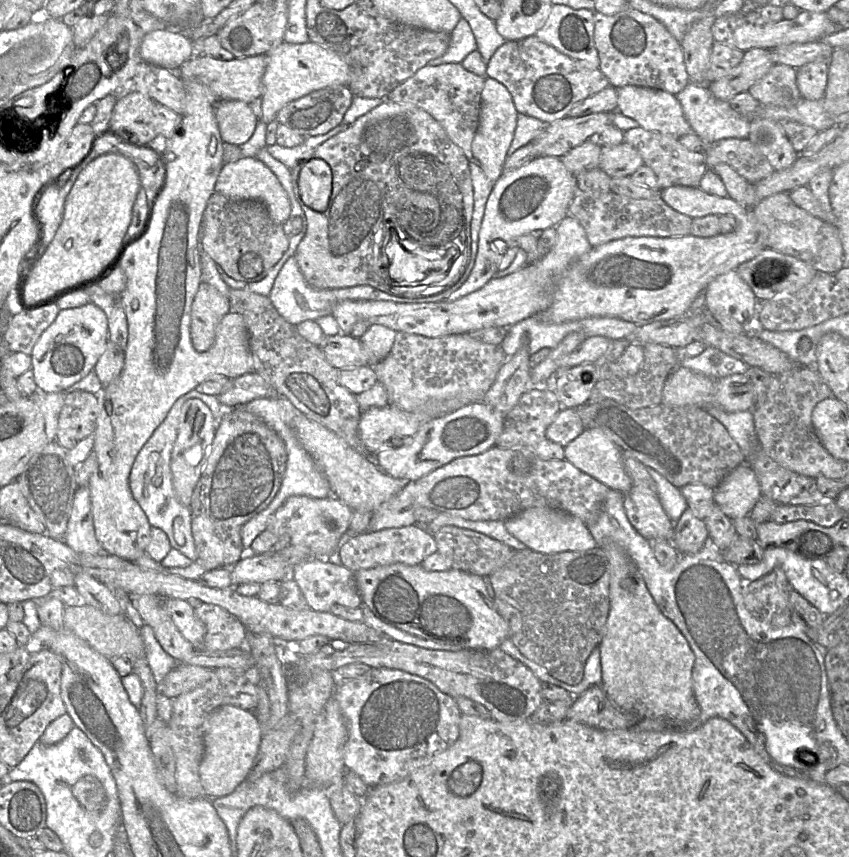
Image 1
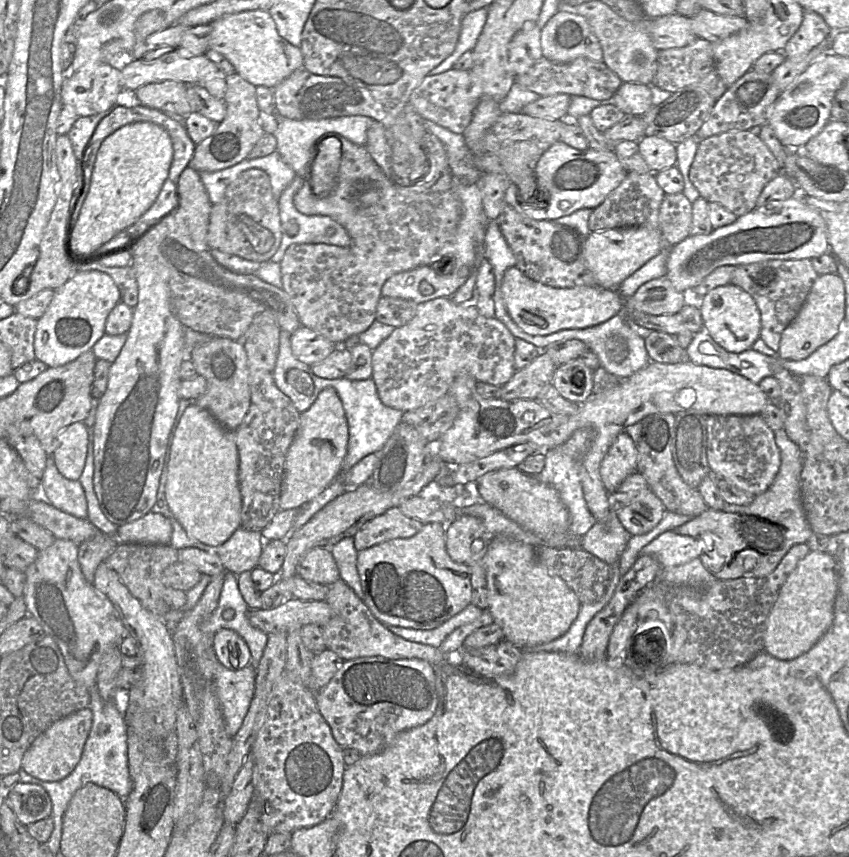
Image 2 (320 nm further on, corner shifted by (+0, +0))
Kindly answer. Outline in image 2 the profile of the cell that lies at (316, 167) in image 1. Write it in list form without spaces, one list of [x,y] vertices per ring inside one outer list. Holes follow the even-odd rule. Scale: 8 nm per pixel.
[[[328,135],[317,144],[318,153],[315,155],[309,182],[312,193],[324,198],[335,187],[336,176],[341,161],[341,143],[336,135]]]

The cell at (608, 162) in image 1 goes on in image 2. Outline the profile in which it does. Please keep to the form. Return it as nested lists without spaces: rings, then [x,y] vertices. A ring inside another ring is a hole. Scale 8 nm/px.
[[[644,136],[638,141],[639,152],[651,173],[676,166],[676,145],[656,136]]]

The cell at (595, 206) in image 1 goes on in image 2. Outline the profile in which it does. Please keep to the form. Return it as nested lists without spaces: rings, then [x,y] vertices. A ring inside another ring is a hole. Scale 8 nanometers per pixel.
[[[629,172],[623,182],[606,199],[592,210],[588,225],[591,232],[602,232],[615,228],[647,227],[659,228],[659,210],[665,192],[658,185],[655,174]]]

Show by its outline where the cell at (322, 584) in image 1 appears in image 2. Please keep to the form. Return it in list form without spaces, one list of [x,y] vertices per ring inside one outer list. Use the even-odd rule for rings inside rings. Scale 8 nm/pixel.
[[[320,547],[309,550],[299,561],[297,575],[322,585],[329,585],[340,579],[336,561],[330,549]]]

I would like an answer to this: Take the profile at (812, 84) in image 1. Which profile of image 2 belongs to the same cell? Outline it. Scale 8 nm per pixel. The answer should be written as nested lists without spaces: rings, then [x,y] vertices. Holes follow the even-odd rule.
[[[804,10],[802,24],[784,47],[783,53],[787,58],[804,55],[827,39],[830,32],[831,28],[821,15]]]

